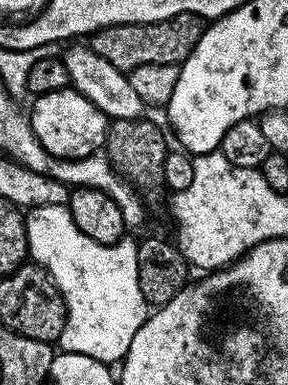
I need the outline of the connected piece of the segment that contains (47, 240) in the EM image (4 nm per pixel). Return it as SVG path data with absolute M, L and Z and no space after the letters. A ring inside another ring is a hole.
M68 205L33 207L24 217L30 259L45 269L64 299L65 322L58 347L64 352L85 354L108 364L120 363L149 313L149 305L139 288L138 243L129 236L114 244L95 242L75 225Z

